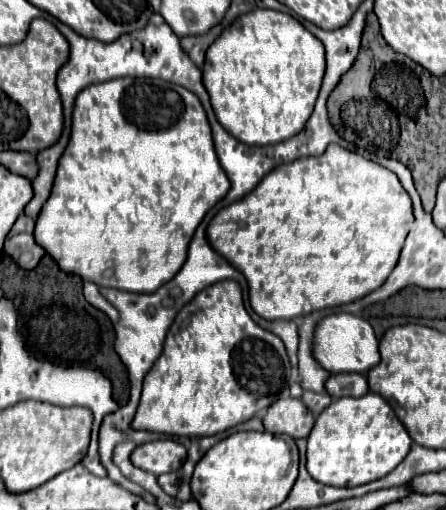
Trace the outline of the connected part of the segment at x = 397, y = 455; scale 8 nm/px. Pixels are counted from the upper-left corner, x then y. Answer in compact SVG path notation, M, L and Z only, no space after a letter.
M368 392L362 398L340 398L316 418L308 436L306 470L330 486L360 486L390 474L406 458L410 446L404 424L382 396Z

